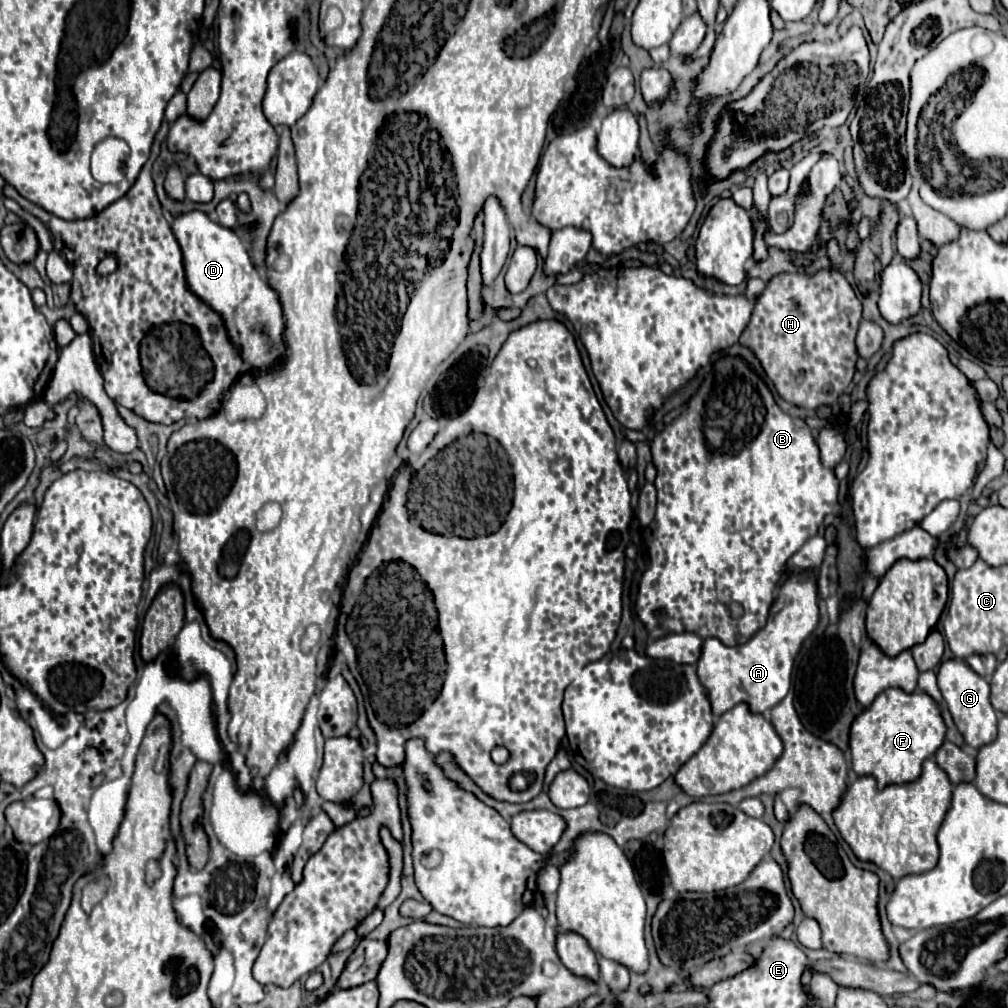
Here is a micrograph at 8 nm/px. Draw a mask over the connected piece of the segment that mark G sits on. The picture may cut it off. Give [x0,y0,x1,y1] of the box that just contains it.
[938,660,996,748]

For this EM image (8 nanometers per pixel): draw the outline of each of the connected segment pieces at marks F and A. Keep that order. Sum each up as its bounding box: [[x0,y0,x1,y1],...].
[[850,688,946,788],[696,570,820,716]]

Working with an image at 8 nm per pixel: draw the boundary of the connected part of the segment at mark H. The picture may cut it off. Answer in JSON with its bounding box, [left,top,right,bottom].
[740,268,862,408]

